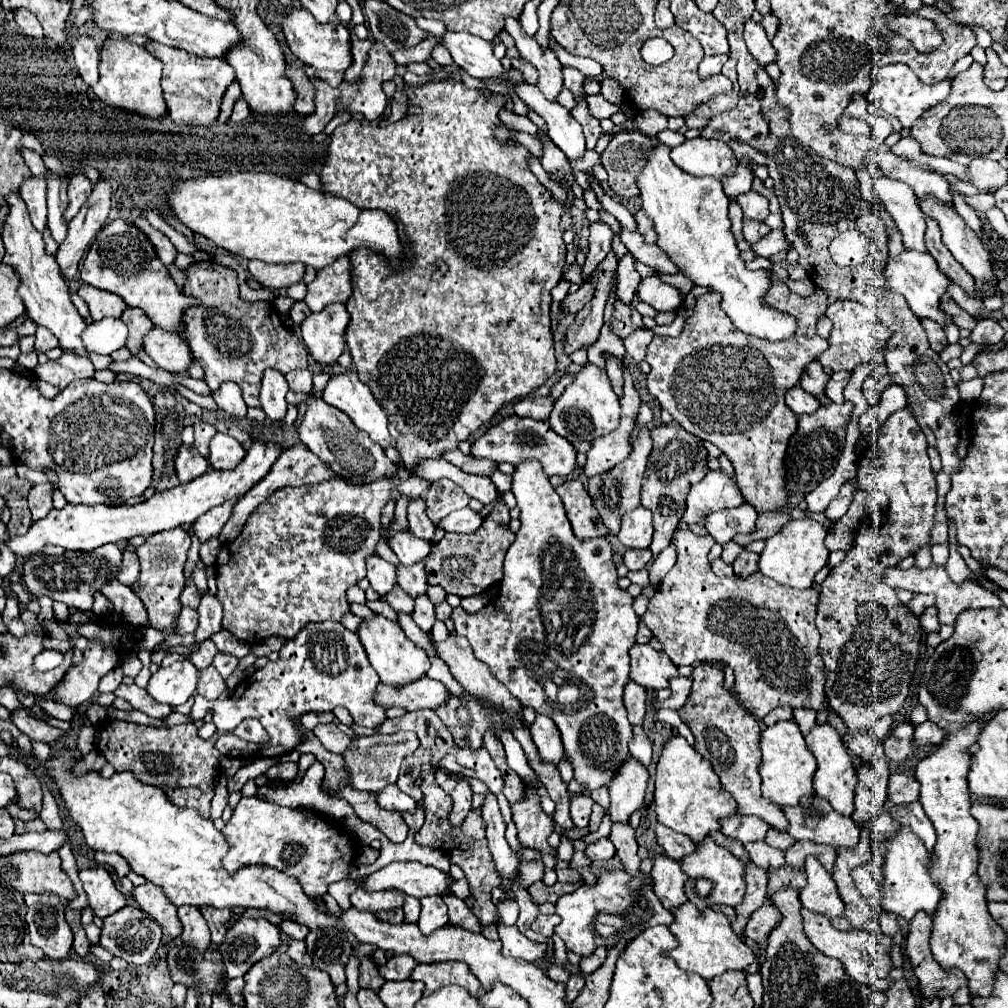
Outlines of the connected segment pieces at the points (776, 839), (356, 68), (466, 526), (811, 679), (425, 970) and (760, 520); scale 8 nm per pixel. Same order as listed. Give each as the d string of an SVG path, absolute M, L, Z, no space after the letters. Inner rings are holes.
M769 829L769 831L767 831L765 841L767 841L771 847L781 849L781 851L785 851L787 847L791 847L791 843L795 843L787 833L779 833L777 829Z
M353 23L347 25L349 27L349 33L351 33L351 57L353 57L353 63L351 67L345 71L345 77L357 77L357 73L361 71L361 67L365 65L367 61L367 53L369 53L369 47L371 47L371 41L369 39L359 39L353 31Z
M465 507L449 513L449 517L443 517L443 521L439 521L435 527L445 529L447 533L473 533L481 527L481 521L483 517L479 513L475 513L471 507Z
M681 527L681 531L675 533L673 537L675 541L675 547L677 547L677 563L675 567L665 575L663 583L657 587L657 593L655 597L649 601L649 607L647 607L647 613L641 617L641 621L651 629L653 637L657 637L661 643L663 643L663 651L671 657L671 661L675 661L677 665L683 665L683 663L693 663L693 661L725 661L731 665L731 669L735 671L735 693L737 693L737 699L739 703L749 711L753 713L755 717L763 719L771 709L775 709L777 705L787 705L787 707L811 707L815 711L819 711L823 707L823 701L825 701L825 691L823 691L823 685L825 685L825 671L823 667L819 667L819 653L817 653L817 645L819 645L819 631L815 627L815 613L817 613L817 603L819 603L819 593L815 589L793 589L793 587L785 587L785 585L779 585L777 581L771 581L767 577L763 577L763 573L755 571L751 573L751 577L717 577L709 563L707 563L707 555L711 551L711 547L715 545L715 539L711 535L695 535L691 529L687 527Z
M429 963L429 965L417 965L411 979L425 983L425 995L431 995L435 989L443 985L459 985L469 991L469 995L477 997L481 991L481 985L477 977L469 971L465 963Z
M757 511L757 529L748 535L749 541L766 540L771 537L779 527L789 521L789 513L773 513L773 511Z

